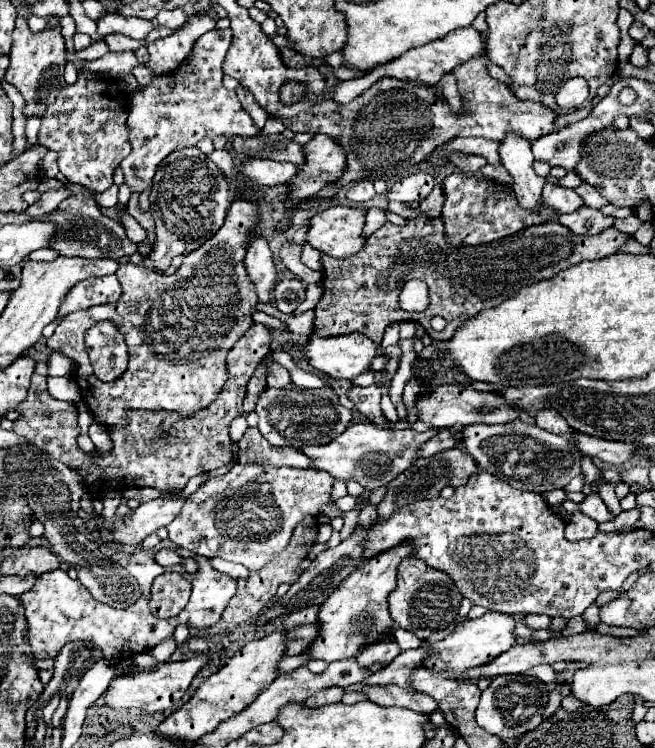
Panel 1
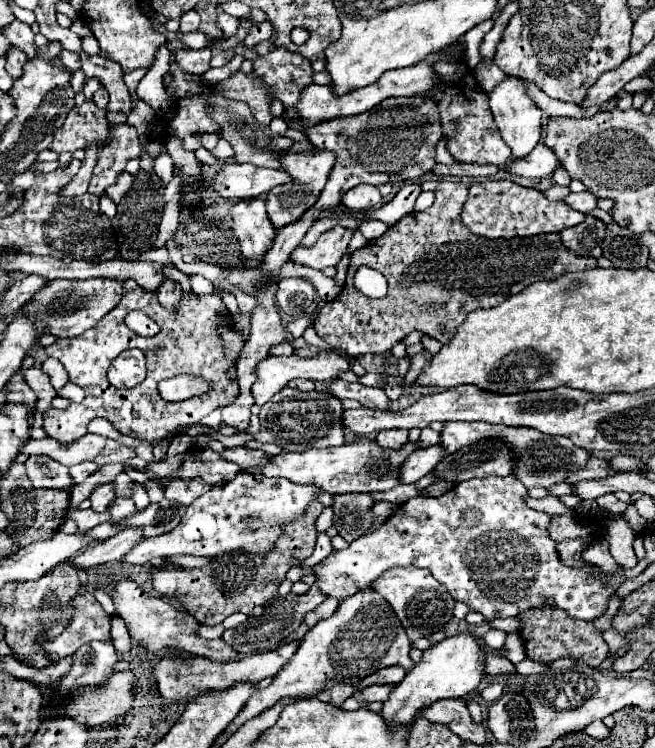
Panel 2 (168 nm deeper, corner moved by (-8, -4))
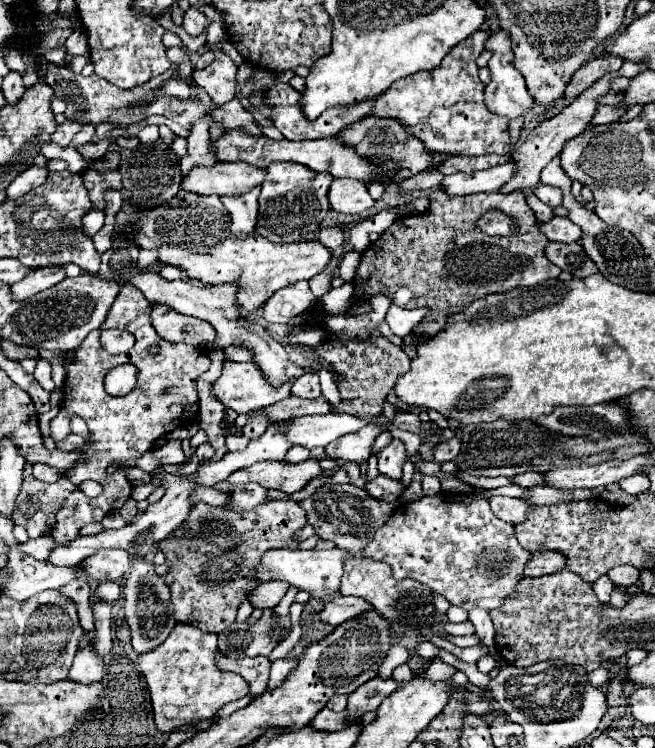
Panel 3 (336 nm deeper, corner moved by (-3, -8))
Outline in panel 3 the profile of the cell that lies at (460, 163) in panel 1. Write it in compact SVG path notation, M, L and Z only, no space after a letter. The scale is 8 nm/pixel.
M474 32L466 40L458 42L442 60L440 66L432 70L416 72L414 76L406 76L396 80L374 104L370 114L378 114L380 118L396 118L406 124L416 138L420 138L430 152L450 154L450 156L482 156L482 154L508 154L510 152L510 132L506 120L498 120L498 116L490 116L484 108L484 84L478 78L476 58L480 56L484 42L488 40L488 32Z

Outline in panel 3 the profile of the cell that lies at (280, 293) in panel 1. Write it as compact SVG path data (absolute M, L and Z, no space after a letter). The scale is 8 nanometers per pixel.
M302 280L274 292L270 300L264 304L264 318L268 322L288 324L294 316L314 310L316 306L316 296L310 292L308 282Z

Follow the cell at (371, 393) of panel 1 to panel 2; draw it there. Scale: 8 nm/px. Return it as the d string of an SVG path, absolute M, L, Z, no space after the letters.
M381 430L377 436L377 444L381 448L403 448L403 444L407 442L405 430Z

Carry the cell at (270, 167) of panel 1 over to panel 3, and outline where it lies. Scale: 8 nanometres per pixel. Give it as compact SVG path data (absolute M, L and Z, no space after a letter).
M218 162L212 168L194 168L184 180L182 188L202 196L220 196L220 198L238 198L266 180L266 170L242 164L242 162Z

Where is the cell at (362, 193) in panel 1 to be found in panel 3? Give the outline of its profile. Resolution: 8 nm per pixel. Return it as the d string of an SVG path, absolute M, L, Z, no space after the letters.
M334 180L328 192L328 200L330 206L340 214L360 214L374 206L366 184L358 180Z

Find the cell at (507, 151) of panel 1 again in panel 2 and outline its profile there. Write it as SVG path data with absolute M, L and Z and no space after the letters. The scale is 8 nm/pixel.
M505 76L501 84L497 84L491 94L489 94L489 108L493 112L493 118L501 130L501 136L505 144L513 150L511 158L521 158L527 156L539 142L541 138L541 108L535 104L535 100L525 92L525 80L523 78L513 78Z

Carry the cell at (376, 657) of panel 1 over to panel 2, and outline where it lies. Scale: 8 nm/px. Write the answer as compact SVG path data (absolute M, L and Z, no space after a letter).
M393 666L393 668L385 668L385 670L379 670L379 672L373 672L365 680L361 680L355 688L363 690L363 688L373 686L373 684L391 684L391 686L397 686L403 680L403 676L405 676L405 670L399 668L399 666Z

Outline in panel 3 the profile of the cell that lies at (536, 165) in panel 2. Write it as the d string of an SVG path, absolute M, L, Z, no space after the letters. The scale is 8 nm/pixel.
M508 160L500 166L480 170L480 172L456 172L442 180L442 188L456 196L476 194L476 192L494 192L494 190L500 190L502 184L510 182L516 170L518 170L516 162Z

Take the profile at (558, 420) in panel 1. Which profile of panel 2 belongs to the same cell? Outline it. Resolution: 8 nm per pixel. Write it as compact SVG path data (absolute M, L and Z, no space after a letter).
M621 514L609 516L609 520L605 522L605 538L609 542L611 556L617 560L617 564L621 568L637 566L639 560L637 560L637 556L633 552L635 536L631 534L631 528L627 526L627 522L623 520Z

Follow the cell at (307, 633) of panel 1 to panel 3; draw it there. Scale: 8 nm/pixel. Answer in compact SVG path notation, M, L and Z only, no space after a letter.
M176 624L160 646L138 658L160 732L172 732L192 720L212 718L224 704L246 696L248 684L242 676L216 668L214 656L218 649L217 642L215 633L202 632L190 624Z

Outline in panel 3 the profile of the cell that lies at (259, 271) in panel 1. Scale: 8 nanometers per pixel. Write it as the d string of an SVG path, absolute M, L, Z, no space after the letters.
M254 188L254 192L240 196L238 200L222 200L232 218L232 224L230 224L232 234L244 234L244 236L256 234L258 194L260 194L260 188Z

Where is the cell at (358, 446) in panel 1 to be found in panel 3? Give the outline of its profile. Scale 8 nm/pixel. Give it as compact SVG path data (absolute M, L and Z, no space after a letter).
M308 458L304 462L292 464L292 462L278 462L278 460L264 460L258 464L252 464L250 468L242 468L234 474L230 474L232 484L244 484L244 482L258 482L266 488L282 490L286 494L294 494L302 490L310 480L324 478L322 466L318 458Z

